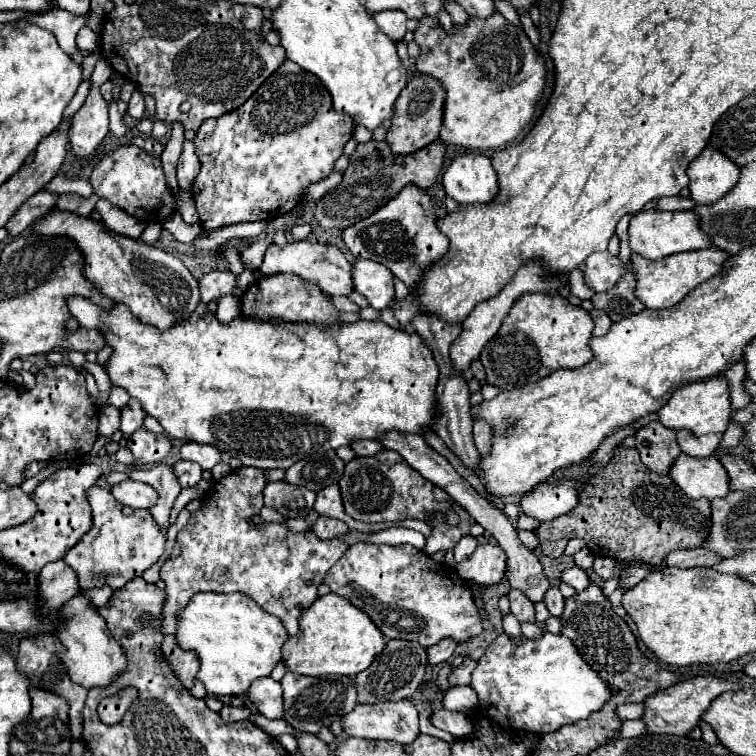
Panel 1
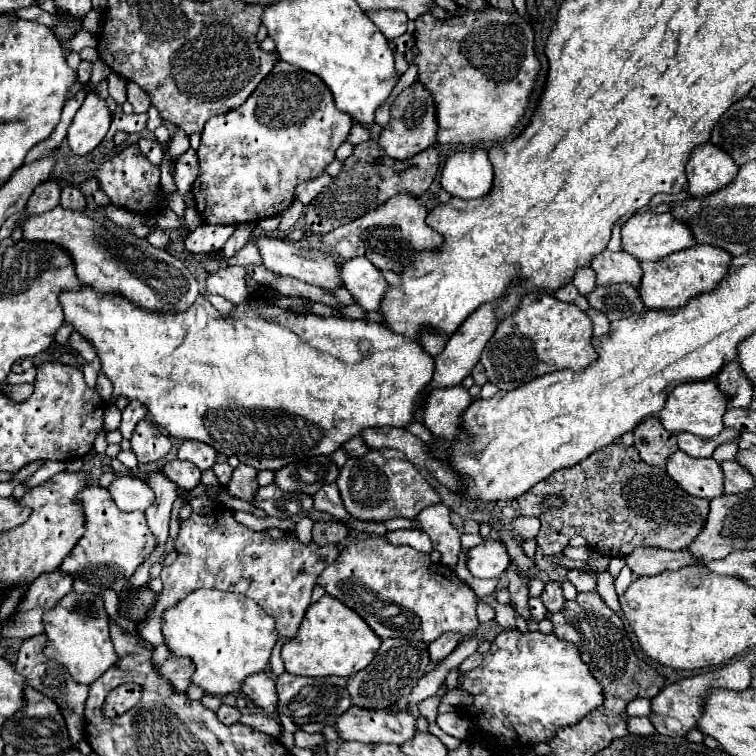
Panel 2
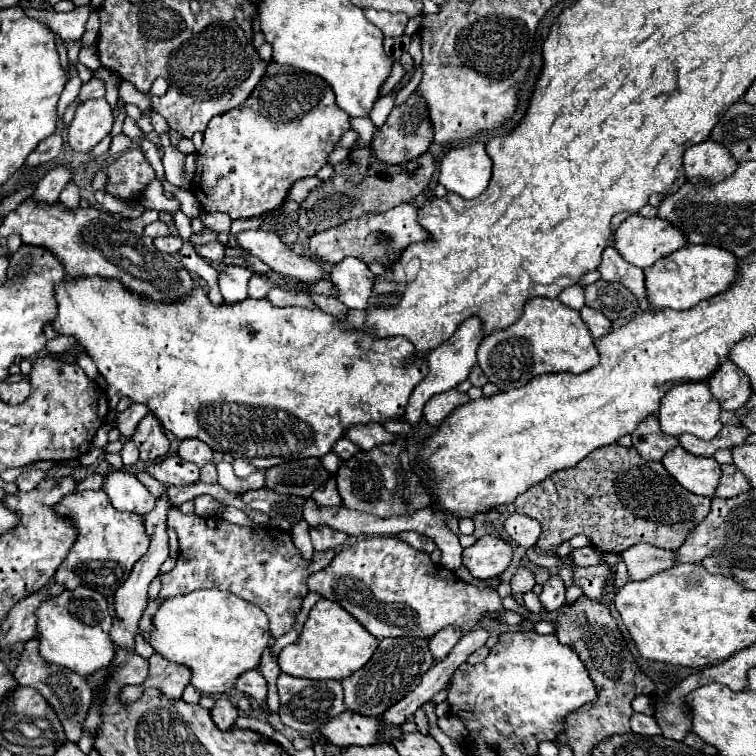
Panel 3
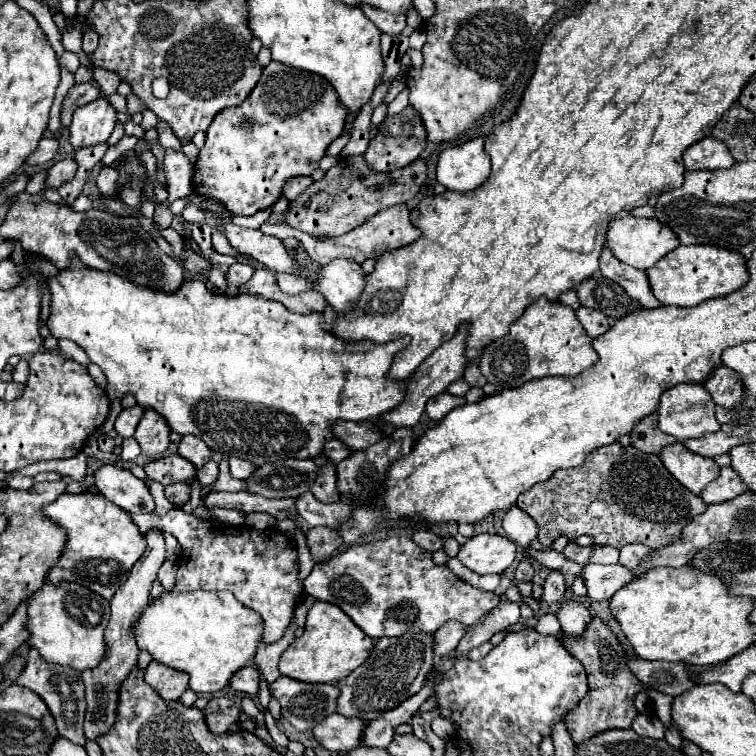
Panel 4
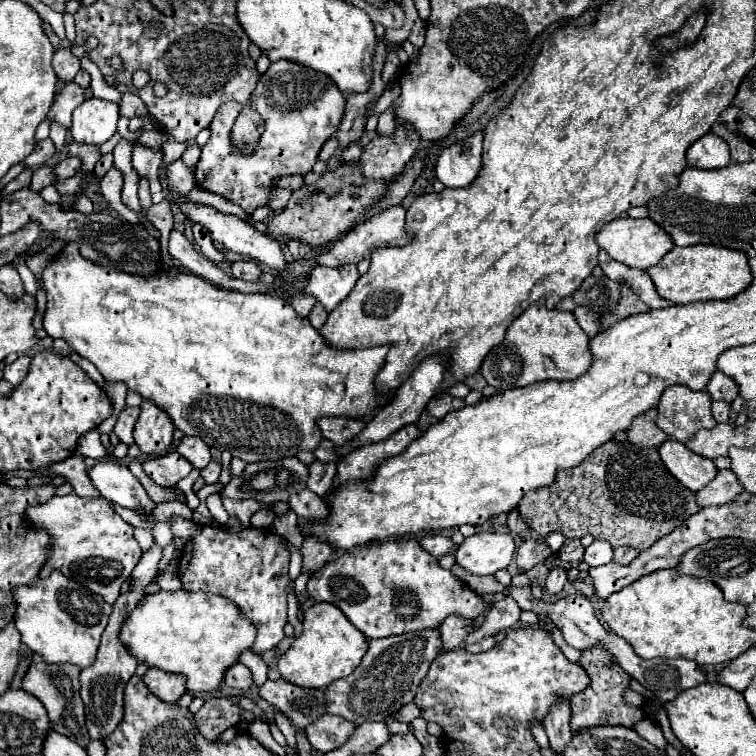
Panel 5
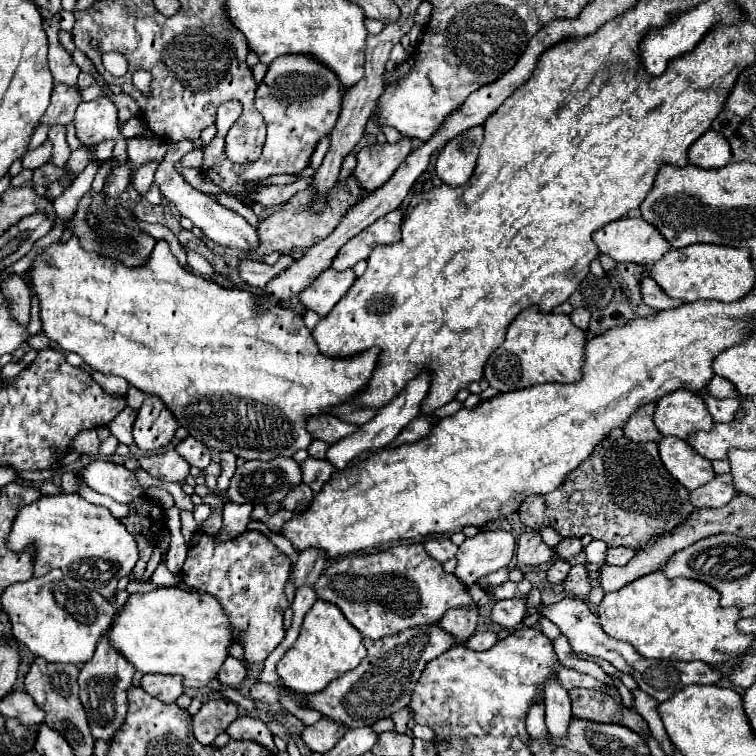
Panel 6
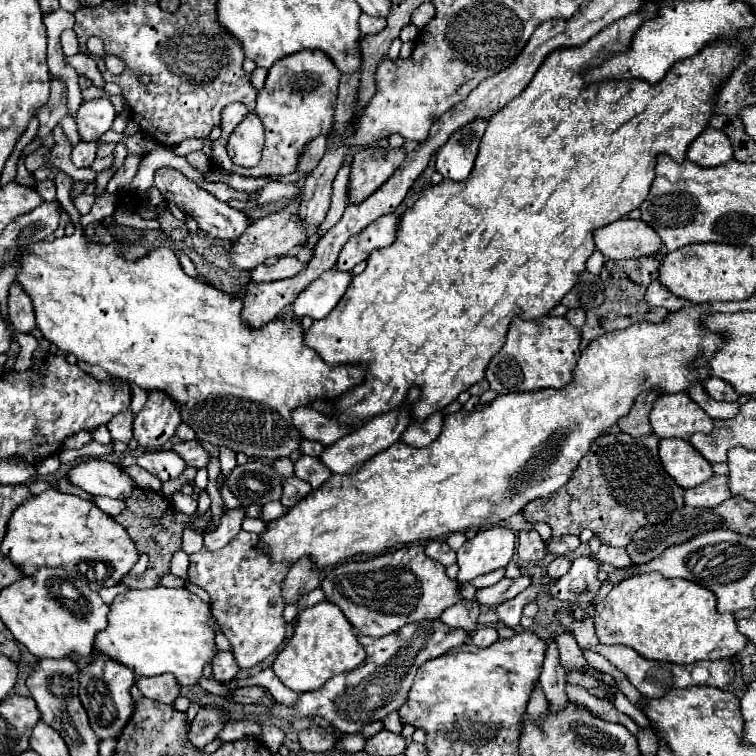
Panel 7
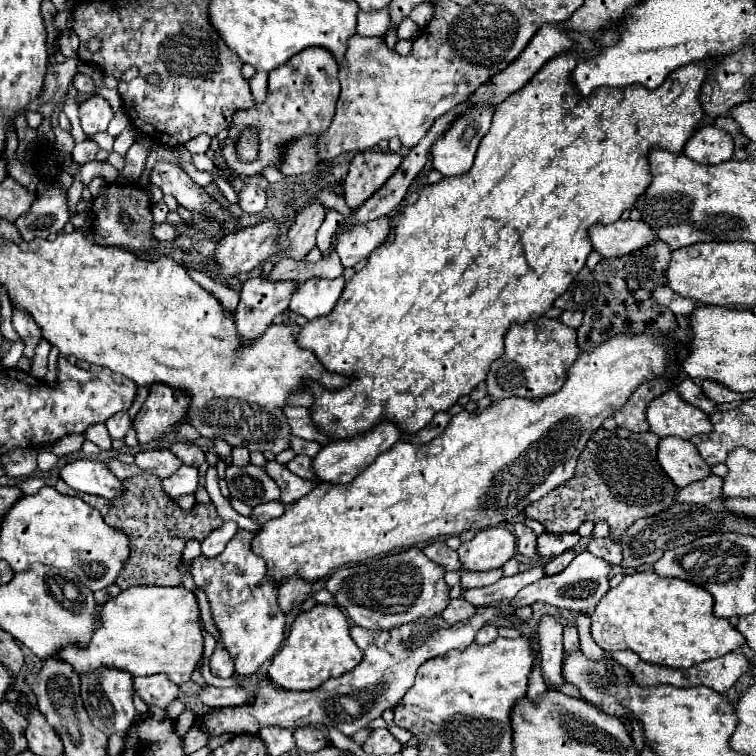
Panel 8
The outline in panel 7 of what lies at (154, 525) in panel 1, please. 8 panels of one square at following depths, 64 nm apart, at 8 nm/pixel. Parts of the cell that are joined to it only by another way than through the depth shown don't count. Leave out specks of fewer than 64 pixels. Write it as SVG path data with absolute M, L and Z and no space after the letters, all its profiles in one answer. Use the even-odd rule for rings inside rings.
M54 488L16 508L8 522L2 554L12 558L28 576L36 574L44 566L62 568L68 576L88 584L96 592L116 586L138 562L138 550L132 538L110 514L102 512L90 500Z

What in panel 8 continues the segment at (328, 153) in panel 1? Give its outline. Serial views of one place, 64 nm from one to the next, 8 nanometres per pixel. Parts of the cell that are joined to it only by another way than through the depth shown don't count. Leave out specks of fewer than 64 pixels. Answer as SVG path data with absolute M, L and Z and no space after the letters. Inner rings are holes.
M308 48L302 50L300 54L292 56L288 62L280 64L270 72L268 78L268 96L262 104L250 108L250 110L236 110L232 116L232 122L228 126L228 138L220 144L218 154L224 158L226 166L234 172L240 172L242 176L254 176L260 174L266 166L280 168L286 156L286 146L294 142L296 138L310 136L310 134L324 134L328 130L332 118L334 118L334 108L336 100L340 94L340 84L338 84L338 64L328 54L328 50L320 48ZM256 126L262 136L262 146L260 146L260 156L258 162L252 164L242 164L236 154L234 154L234 144L242 128Z

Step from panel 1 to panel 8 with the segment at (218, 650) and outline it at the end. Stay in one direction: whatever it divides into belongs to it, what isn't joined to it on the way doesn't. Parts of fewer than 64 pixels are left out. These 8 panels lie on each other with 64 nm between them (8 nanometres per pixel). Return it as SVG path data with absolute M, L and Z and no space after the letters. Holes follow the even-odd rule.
M134 586L110 598L102 610L102 628L86 650L64 648L58 658L70 662L78 674L100 666L126 670L132 676L168 674L174 684L186 684L204 654L204 632L200 628L200 606L196 596L184 586Z

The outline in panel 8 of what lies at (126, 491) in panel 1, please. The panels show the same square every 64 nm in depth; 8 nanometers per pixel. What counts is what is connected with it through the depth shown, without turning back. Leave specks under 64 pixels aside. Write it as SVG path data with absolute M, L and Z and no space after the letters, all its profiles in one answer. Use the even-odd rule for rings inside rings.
M78 458L68 462L60 470L60 478L74 490L96 494L108 500L114 500L118 494L124 494L124 484L116 478L104 462Z

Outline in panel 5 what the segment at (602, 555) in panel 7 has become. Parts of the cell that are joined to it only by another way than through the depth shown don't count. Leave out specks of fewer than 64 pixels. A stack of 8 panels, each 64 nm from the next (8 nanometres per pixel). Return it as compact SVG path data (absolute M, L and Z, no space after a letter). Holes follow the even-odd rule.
M620 546L620 548L614 550L614 562L626 566L626 564L630 564L638 554L640 554L640 550L636 550L636 548L632 548L632 546Z

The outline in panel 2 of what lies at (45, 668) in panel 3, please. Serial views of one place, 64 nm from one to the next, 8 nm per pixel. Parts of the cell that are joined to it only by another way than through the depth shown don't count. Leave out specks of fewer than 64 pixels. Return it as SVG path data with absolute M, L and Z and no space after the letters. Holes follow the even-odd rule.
M40 634L40 636L34 636L34 638L26 638L22 642L22 646L20 646L20 652L18 652L16 672L26 678L28 686L40 690L44 696L50 696L52 700L58 702L58 706L60 706L60 710L64 714L66 726L68 726L70 740L76 744L76 742L80 742L84 738L84 702L88 698L88 688L80 686L78 682L72 682L70 674L66 674L66 666L62 666L56 660L50 660L44 654L46 644L48 644L46 634Z

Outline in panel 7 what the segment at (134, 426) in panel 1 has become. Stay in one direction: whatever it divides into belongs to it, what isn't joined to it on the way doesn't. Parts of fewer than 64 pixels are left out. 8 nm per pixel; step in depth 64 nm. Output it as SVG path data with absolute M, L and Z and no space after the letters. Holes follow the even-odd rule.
M124 410L124 412L116 414L116 418L112 418L108 422L108 430L110 430L112 440L122 440L128 444L132 440L132 422L134 422L132 410Z

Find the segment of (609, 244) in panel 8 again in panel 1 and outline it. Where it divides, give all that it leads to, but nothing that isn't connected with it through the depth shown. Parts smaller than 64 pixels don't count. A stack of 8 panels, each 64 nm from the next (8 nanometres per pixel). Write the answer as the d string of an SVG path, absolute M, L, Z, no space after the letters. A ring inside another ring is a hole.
M642 210L634 214L628 228L630 236L630 248L632 252L642 254L644 258L658 260L666 258L678 252L688 250L700 250L700 248L712 248L714 242L708 238L708 234L700 228L700 216L696 216L692 210L678 210L678 212L658 212L658 210Z

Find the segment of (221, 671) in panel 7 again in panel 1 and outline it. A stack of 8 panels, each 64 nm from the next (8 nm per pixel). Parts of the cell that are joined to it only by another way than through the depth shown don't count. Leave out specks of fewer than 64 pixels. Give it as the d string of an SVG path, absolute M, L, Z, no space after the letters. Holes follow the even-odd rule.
M260 678L252 682L252 690L248 690L250 702L258 708L260 714L272 720L284 720L284 698L280 682L272 678Z

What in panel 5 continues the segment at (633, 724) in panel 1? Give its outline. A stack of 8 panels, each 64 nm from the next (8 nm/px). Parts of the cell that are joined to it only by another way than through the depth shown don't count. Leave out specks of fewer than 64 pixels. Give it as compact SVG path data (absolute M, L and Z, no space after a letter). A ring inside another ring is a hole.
M642 718L640 722L634 724L634 730L636 730L642 738L646 738L648 742L652 742L654 746L658 746L658 748L666 748L666 738L662 736L660 726L654 724L652 718Z

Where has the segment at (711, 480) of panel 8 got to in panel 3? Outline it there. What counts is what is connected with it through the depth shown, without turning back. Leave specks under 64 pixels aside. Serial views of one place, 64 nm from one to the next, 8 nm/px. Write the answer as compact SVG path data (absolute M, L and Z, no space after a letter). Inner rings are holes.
M734 464L722 466L722 478L720 478L716 496L732 498L732 496L738 496L740 492L746 492L748 488L752 488L752 484L748 484L748 478L744 478L744 474Z

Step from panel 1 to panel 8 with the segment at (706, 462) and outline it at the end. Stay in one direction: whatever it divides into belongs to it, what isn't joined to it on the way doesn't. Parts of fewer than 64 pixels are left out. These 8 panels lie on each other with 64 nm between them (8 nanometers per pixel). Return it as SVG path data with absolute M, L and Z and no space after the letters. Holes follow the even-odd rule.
M662 438L658 444L658 462L678 488L690 486L712 474L696 446L684 438Z

